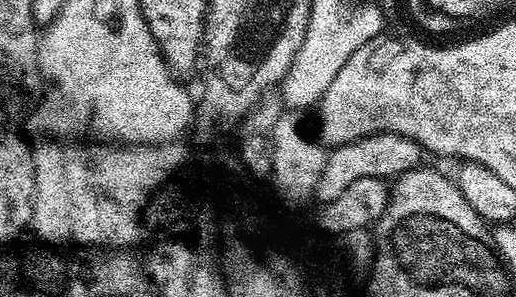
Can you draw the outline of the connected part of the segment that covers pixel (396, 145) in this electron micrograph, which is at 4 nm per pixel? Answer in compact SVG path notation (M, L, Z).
M377 133L369 137L360 138L357 141L349 142L347 145L334 147L326 157L325 170L322 172L320 180L315 185L314 195L318 196L320 203L327 203L335 200L340 193L345 192L355 180L363 178L395 178L408 170L414 169L420 163L420 156L423 151L418 142L410 138L403 137L397 133Z

